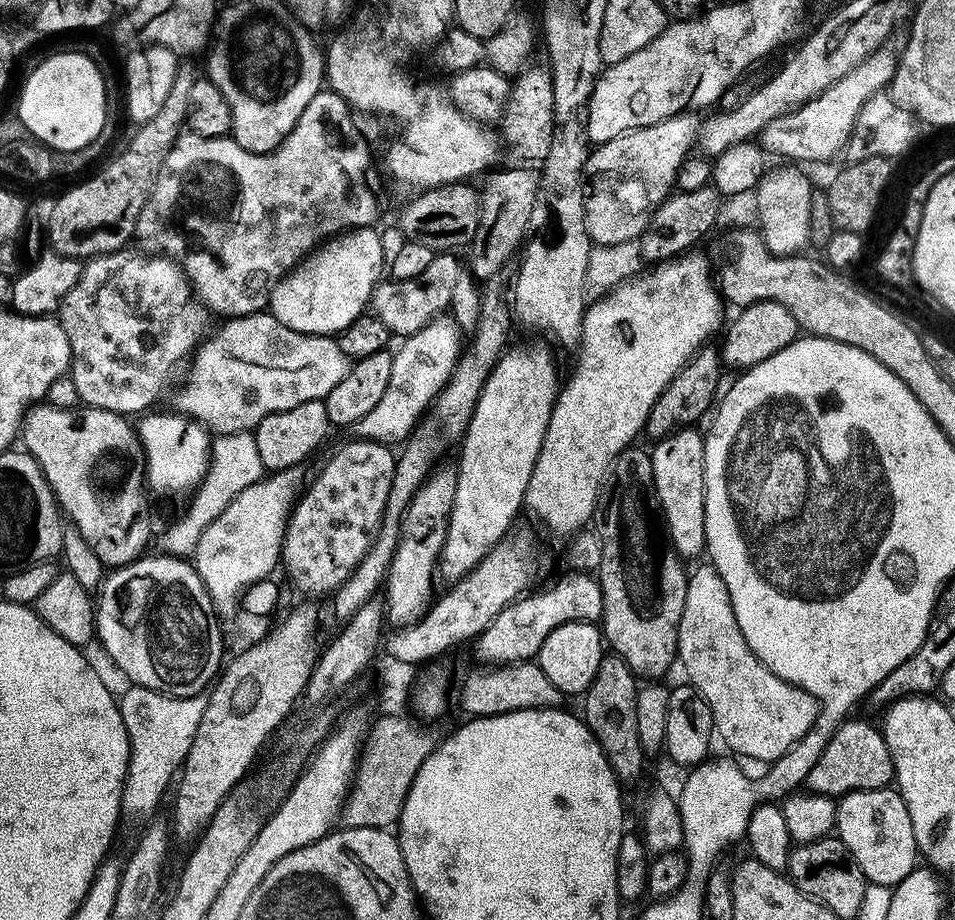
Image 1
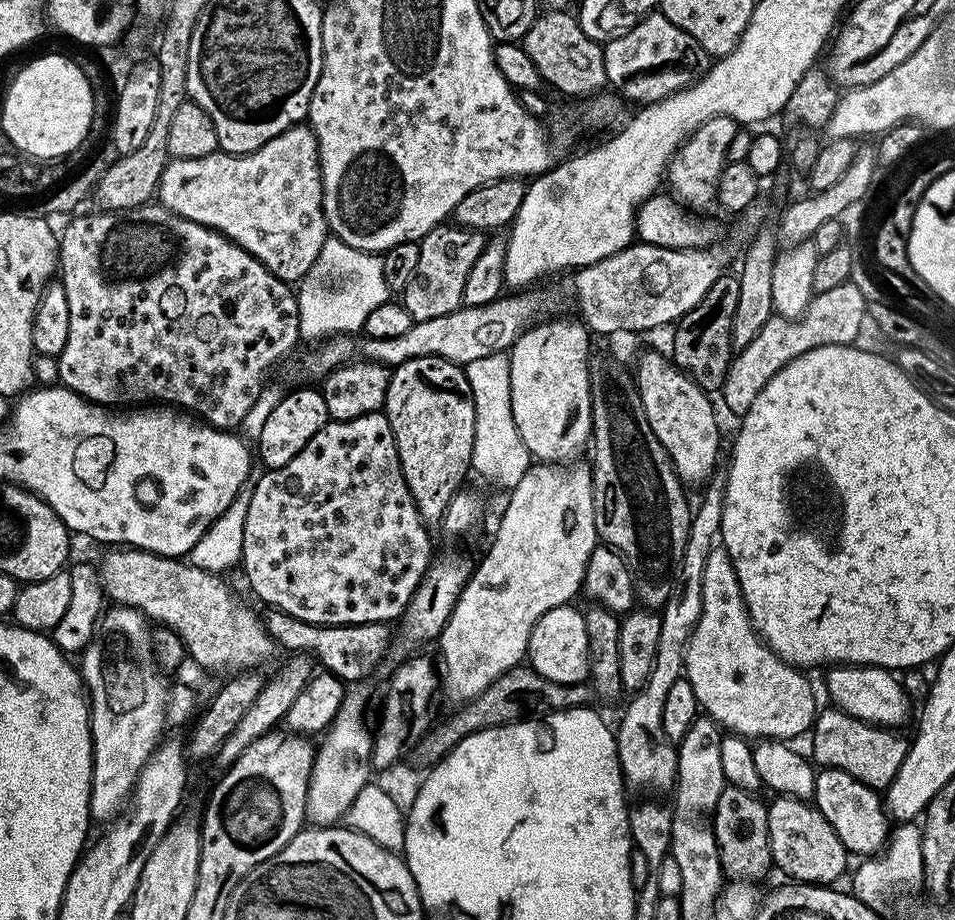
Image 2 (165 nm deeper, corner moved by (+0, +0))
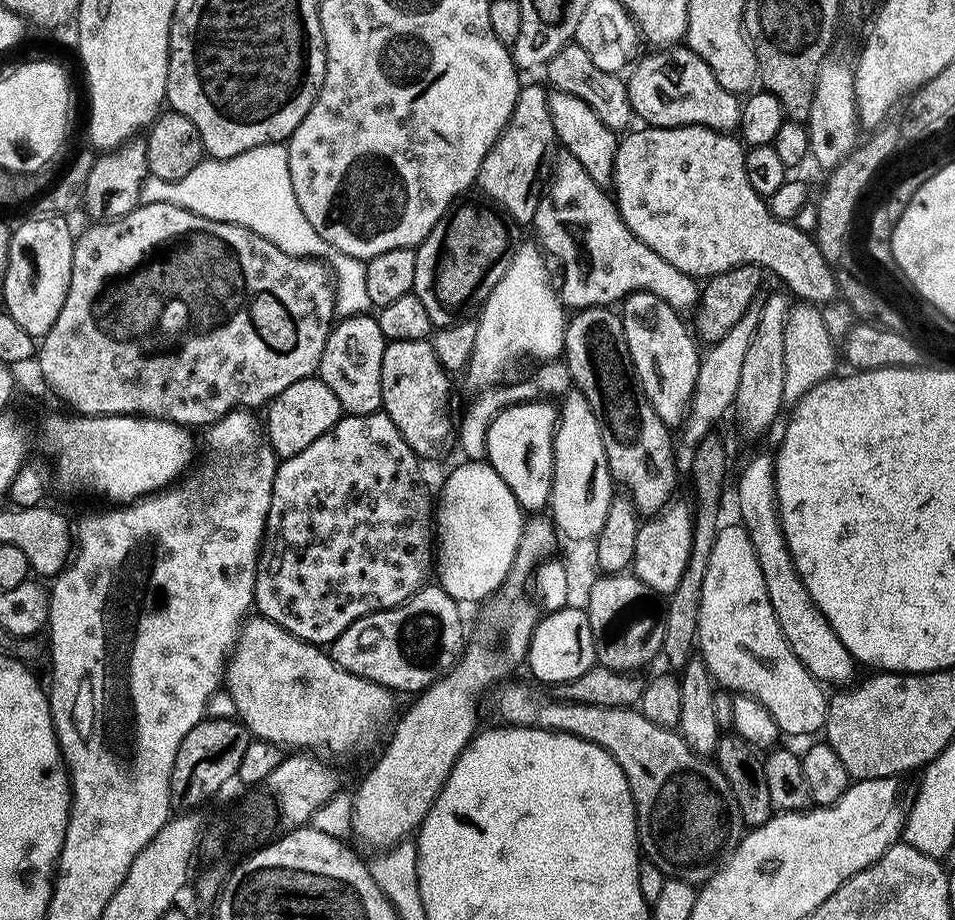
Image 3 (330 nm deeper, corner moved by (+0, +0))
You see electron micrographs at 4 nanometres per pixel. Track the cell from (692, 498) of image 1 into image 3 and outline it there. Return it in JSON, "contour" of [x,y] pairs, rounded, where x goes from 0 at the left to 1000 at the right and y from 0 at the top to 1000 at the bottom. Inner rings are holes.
{"contour":[[[668,316],[653,323],[651,347],[655,376],[660,380],[662,397],[666,399],[666,414],[670,416],[674,432],[695,461],[711,462],[725,434],[735,386],[734,379],[729,379],[730,371],[721,353],[720,357],[716,353],[717,345],[684,317]]]}

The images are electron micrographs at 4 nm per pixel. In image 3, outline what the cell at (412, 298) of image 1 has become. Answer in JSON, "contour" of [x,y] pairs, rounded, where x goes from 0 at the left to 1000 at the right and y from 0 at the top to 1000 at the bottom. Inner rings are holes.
{"contour":[[[510,215],[490,216],[479,216],[473,225],[463,233],[463,237],[459,237],[459,241],[450,250],[448,258],[436,270],[438,290],[434,293],[431,315],[438,324],[442,324],[442,329],[445,330],[452,351],[458,358],[468,357],[470,352],[479,351],[480,345],[483,342],[481,339],[497,322],[503,328],[509,325],[513,315],[517,315],[517,311],[521,311],[526,298],[530,298],[536,278],[542,268],[541,245],[529,234],[525,222],[517,222]]]}

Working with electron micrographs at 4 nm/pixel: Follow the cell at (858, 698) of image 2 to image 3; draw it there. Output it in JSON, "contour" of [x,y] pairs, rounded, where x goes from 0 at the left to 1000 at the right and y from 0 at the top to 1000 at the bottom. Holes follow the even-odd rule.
{"contour":[[[796,491],[780,502],[771,522],[771,548],[775,551],[774,568],[785,580],[794,615],[798,615],[798,628],[802,628],[802,646],[806,646],[806,659],[810,659],[815,680],[819,680],[819,693],[827,698],[827,707],[831,707],[836,720],[840,720],[840,724],[844,724],[844,728],[848,728],[848,733],[860,745],[891,745],[897,738],[898,718],[890,711],[890,707],[886,707],[861,663],[857,663],[848,650],[848,641],[844,641],[831,615],[831,607],[823,593],[821,574],[817,571],[817,554],[813,547],[813,507],[805,492],[803,496]]]}

